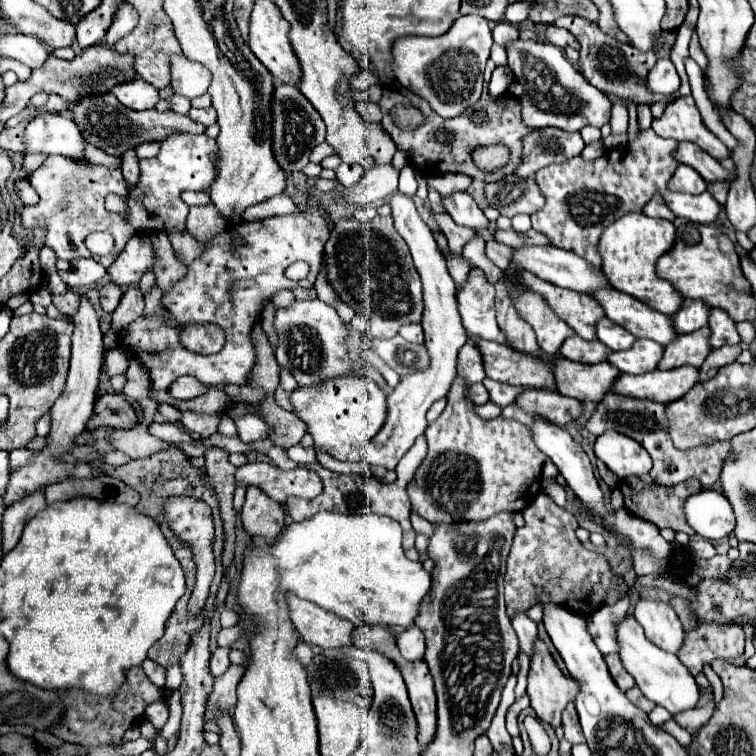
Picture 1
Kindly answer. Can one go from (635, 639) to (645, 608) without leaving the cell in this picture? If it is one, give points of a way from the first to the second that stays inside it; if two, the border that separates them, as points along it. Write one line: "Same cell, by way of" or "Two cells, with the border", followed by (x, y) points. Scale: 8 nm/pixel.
Two cells, with the border (635, 617), (640, 627), (643, 627), (645, 636), (653, 644), (671, 654), (678, 655)

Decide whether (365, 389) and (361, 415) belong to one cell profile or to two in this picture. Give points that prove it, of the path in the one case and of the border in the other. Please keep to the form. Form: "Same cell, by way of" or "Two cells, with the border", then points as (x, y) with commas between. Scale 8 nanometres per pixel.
Same cell, by way of (363, 401)

